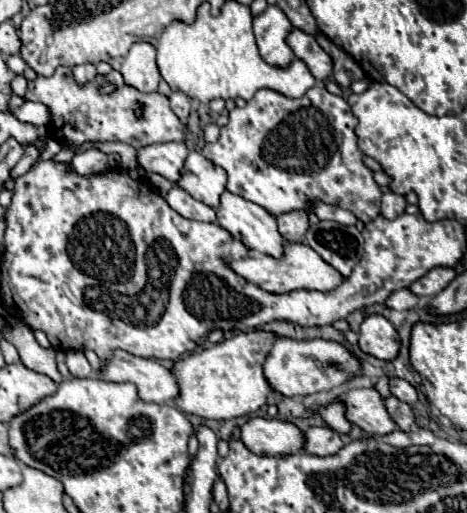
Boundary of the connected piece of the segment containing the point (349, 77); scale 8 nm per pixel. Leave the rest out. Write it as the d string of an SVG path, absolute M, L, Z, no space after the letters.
M315 34L319 46L331 56L333 60L333 80L339 84L339 86L351 86L351 82L355 80L361 80L365 74L363 70L359 68L359 64L341 48L337 48L327 36L323 34Z

